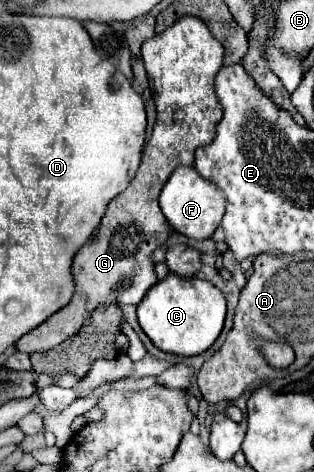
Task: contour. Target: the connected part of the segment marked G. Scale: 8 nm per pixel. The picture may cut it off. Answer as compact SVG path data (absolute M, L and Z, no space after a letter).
M189 16L177 20L167 32L145 40L141 46L141 58L157 106L157 122L149 142L145 144L137 176L125 192L109 202L99 228L75 256L75 294L71 302L41 326L25 334L17 342L19 352L33 354L61 344L75 336L99 306L107 306L109 302L139 304L145 292L157 282L155 262L151 256L173 234L173 228L157 204L157 196L171 172L177 166L191 166L195 150L211 144L215 138L215 126L223 116L223 108L213 82L223 66L223 46L211 36L211 32L207 32L207 26L201 20Z

